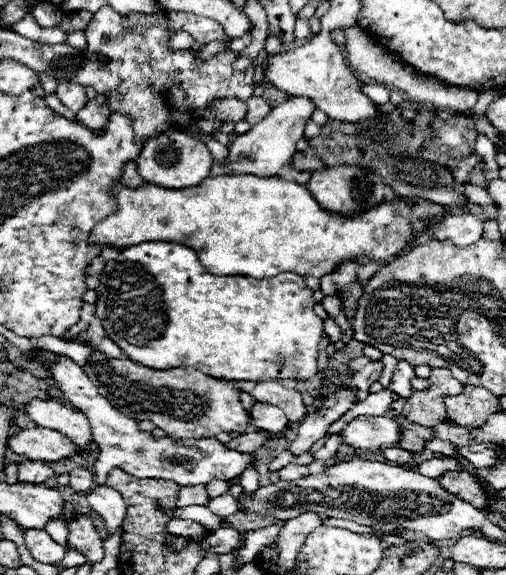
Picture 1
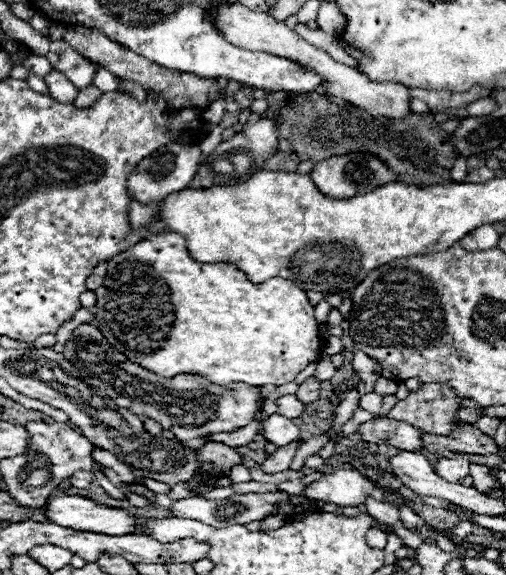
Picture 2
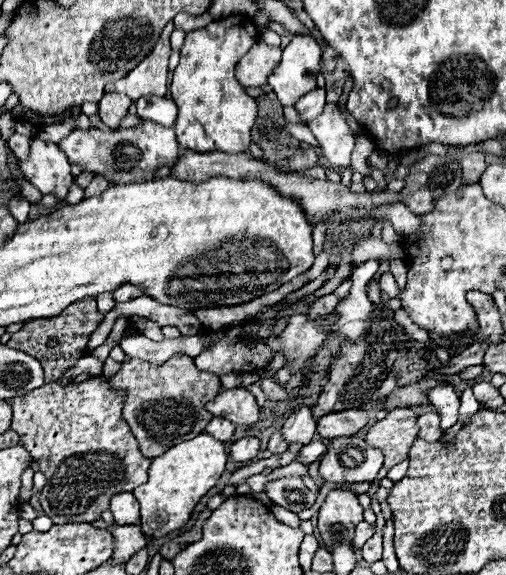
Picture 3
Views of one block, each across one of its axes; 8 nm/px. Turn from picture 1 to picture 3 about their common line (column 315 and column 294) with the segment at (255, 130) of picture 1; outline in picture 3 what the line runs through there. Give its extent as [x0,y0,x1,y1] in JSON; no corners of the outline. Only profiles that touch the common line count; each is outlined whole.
[296,90,326,122]

